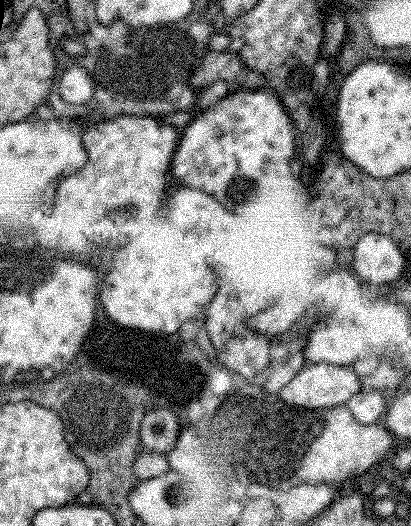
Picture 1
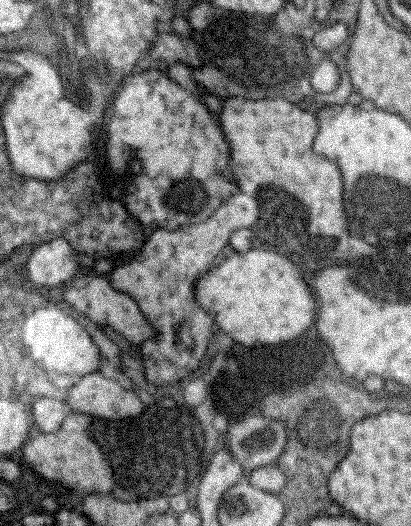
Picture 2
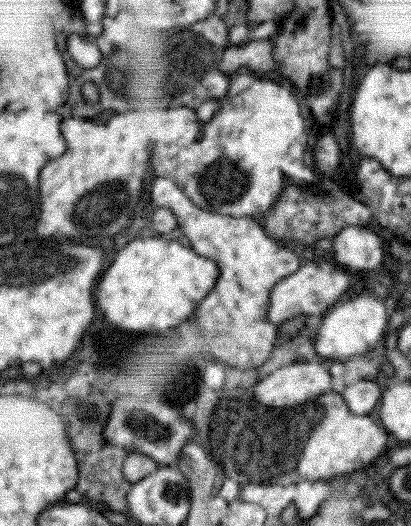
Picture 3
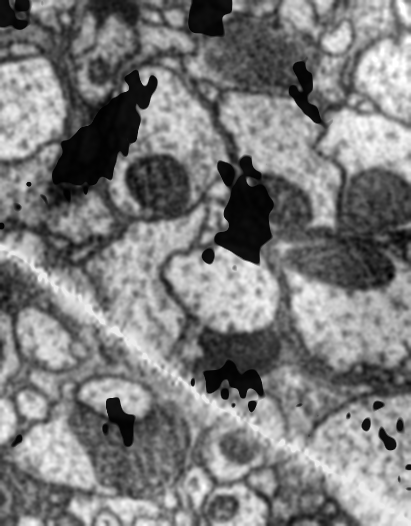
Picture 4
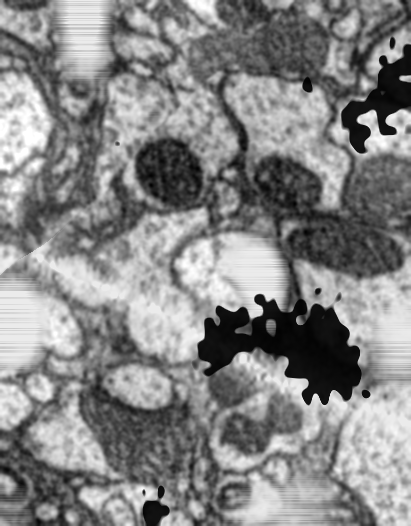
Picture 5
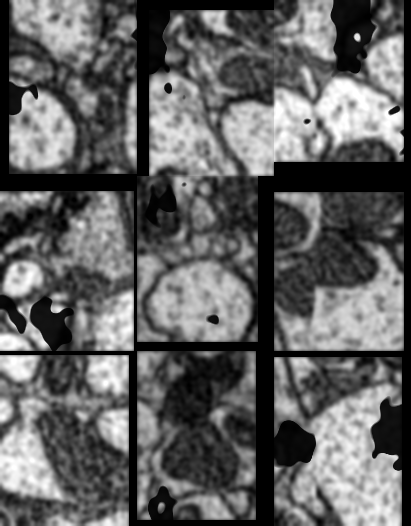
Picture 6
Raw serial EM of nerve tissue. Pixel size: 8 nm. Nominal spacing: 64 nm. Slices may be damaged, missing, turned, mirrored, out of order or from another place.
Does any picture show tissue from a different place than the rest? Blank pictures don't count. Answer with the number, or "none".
none

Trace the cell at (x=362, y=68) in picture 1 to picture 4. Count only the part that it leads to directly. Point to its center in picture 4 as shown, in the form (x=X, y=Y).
(x=21, y=104)

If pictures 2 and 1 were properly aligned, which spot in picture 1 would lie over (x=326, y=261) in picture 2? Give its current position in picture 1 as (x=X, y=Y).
(x=93, y=247)

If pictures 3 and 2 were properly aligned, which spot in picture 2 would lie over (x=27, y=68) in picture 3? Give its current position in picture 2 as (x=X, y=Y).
(x=386, y=54)

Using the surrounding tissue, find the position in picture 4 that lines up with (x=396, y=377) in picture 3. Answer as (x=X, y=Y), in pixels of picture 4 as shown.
(x=4, y=389)

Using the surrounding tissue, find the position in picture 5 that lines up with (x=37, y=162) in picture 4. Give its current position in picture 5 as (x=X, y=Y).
(x=23, y=177)

